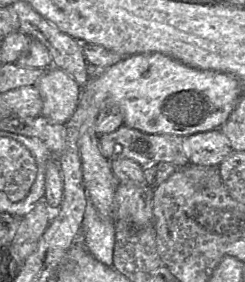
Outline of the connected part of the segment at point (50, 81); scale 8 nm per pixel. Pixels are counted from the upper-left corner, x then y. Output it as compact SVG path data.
M52 65L33 84L43 100L41 115L56 123L66 123L74 114L82 88L64 70Z

